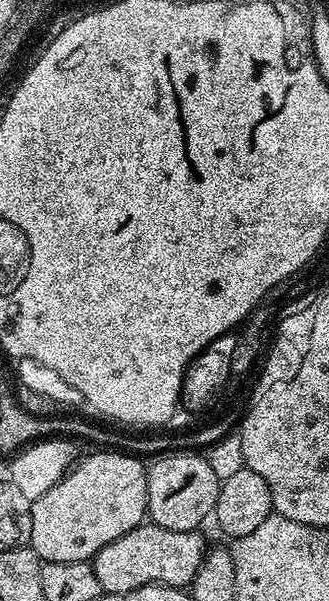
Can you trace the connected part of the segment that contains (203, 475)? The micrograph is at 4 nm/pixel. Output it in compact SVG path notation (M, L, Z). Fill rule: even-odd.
M177 449L154 458L148 464L145 472L147 515L152 522L163 529L195 531L202 526L200 523L208 515L210 518L216 512L221 480L215 477L215 469L211 469L208 458L204 454L195 454L199 453L189 449Z

